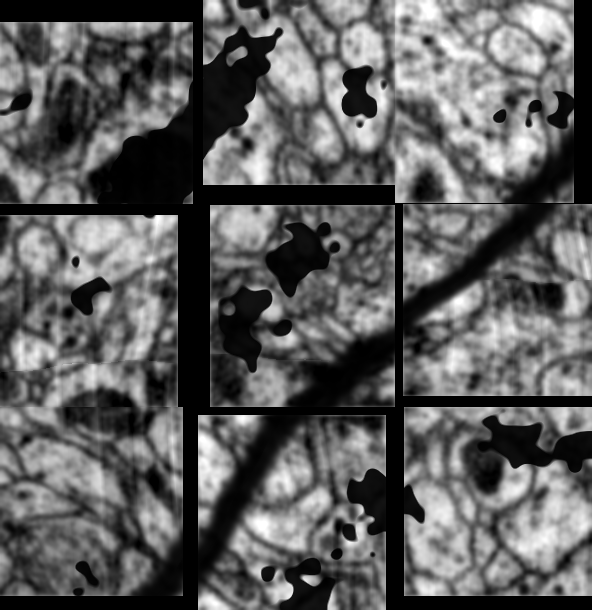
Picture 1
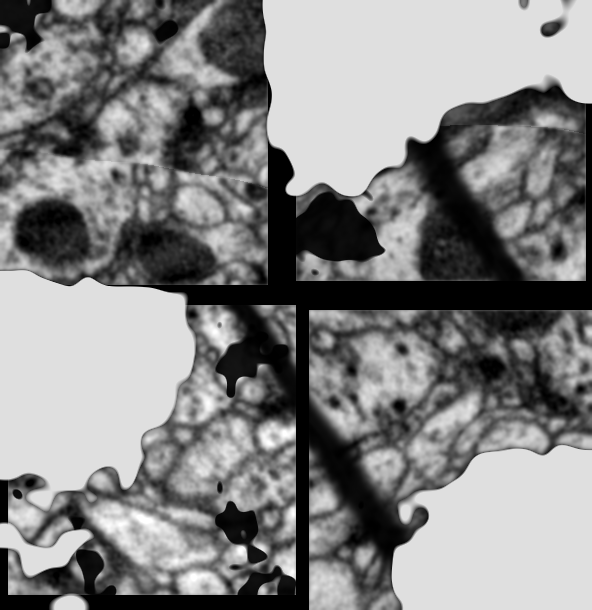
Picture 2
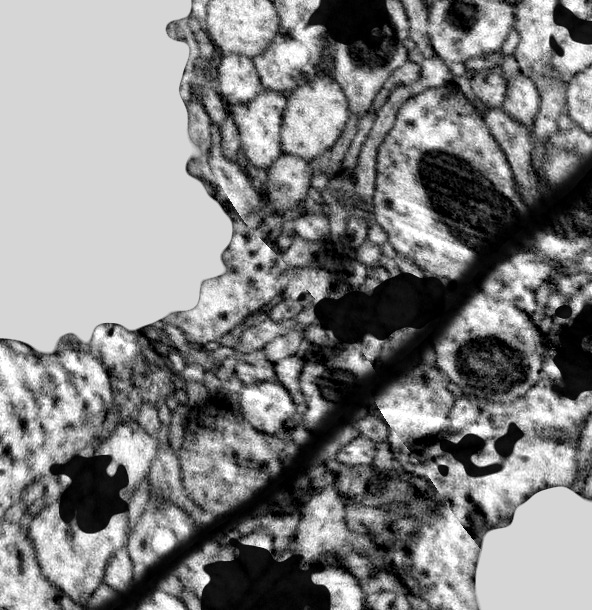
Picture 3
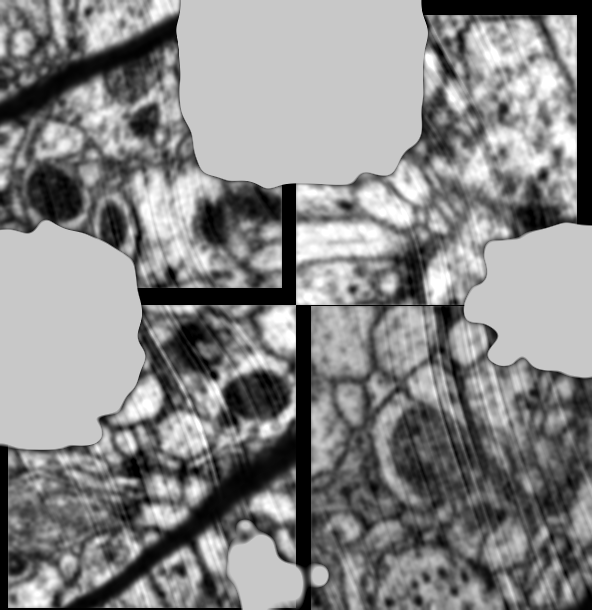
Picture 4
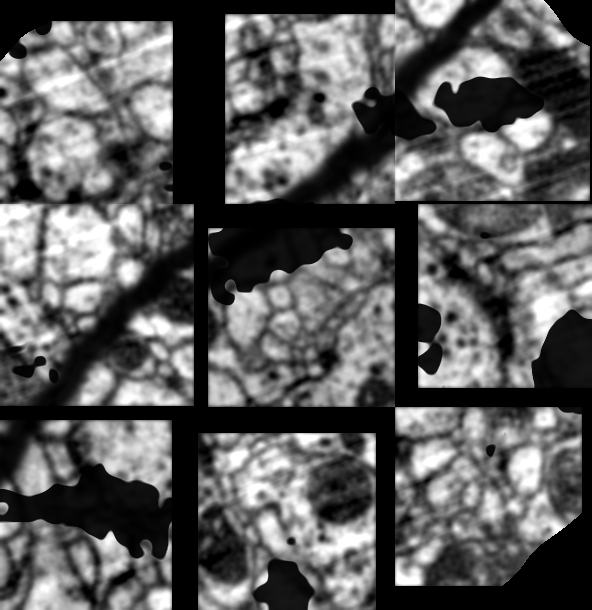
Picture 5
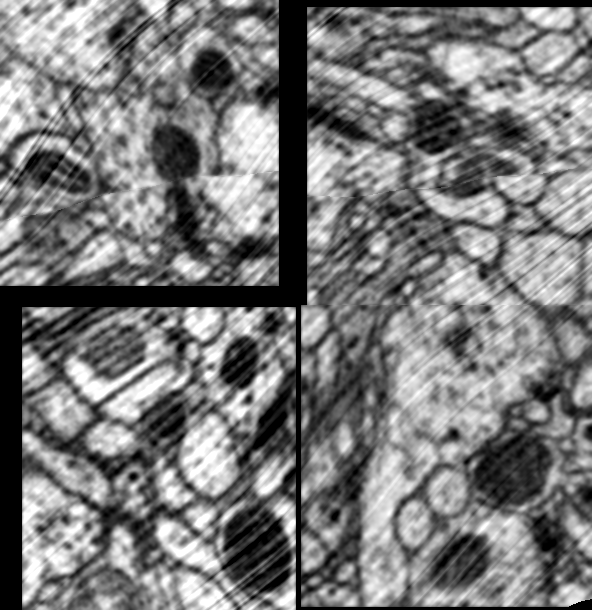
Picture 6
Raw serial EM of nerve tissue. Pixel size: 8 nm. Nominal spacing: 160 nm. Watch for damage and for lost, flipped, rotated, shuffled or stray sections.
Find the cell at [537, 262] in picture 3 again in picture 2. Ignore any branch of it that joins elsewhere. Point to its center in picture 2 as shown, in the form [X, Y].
[428, 451]

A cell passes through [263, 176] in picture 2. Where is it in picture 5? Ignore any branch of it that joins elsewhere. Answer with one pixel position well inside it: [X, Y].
[102, 36]

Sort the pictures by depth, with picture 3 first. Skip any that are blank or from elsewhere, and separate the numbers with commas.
3, 1, 6, 4, 5, 2

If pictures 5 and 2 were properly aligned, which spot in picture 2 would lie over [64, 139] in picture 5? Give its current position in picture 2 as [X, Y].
[580, 327]

